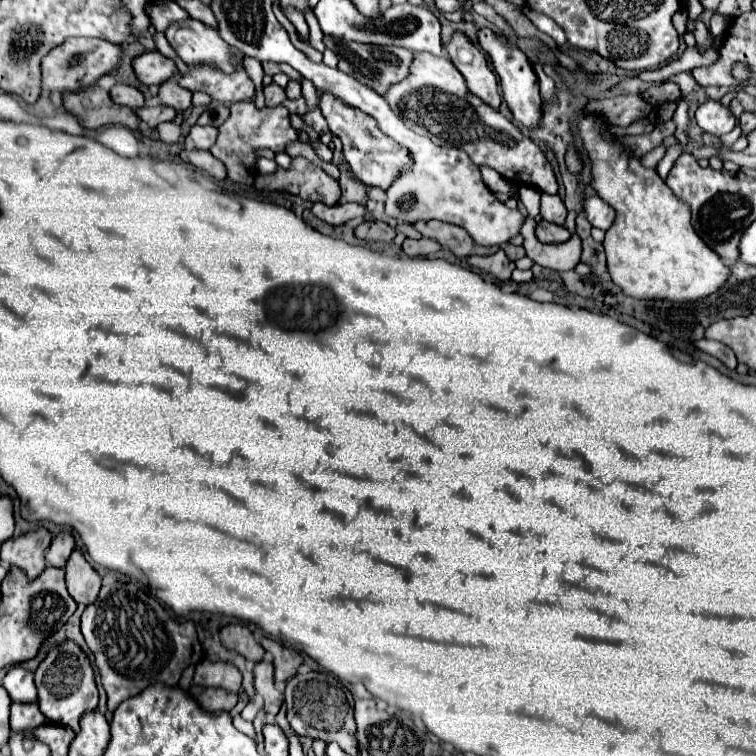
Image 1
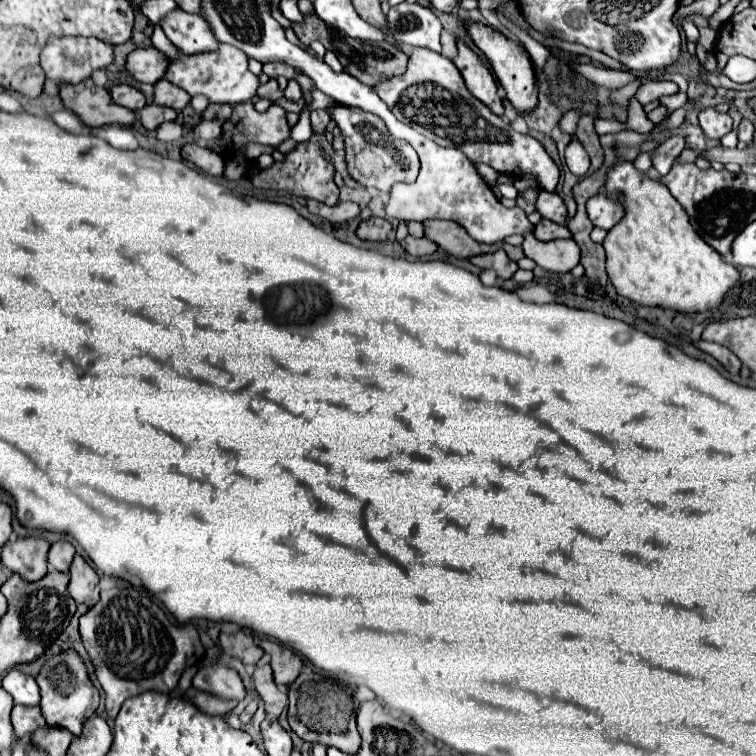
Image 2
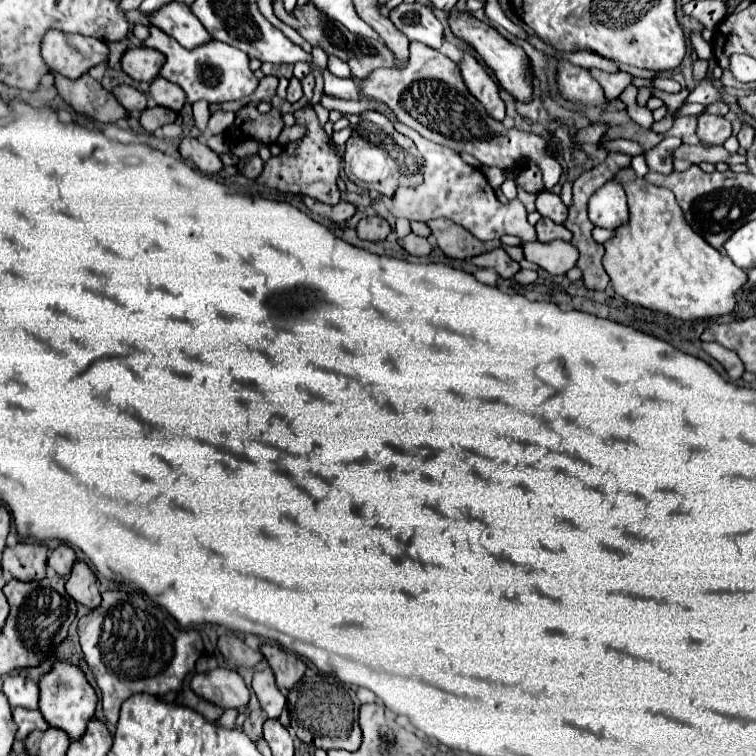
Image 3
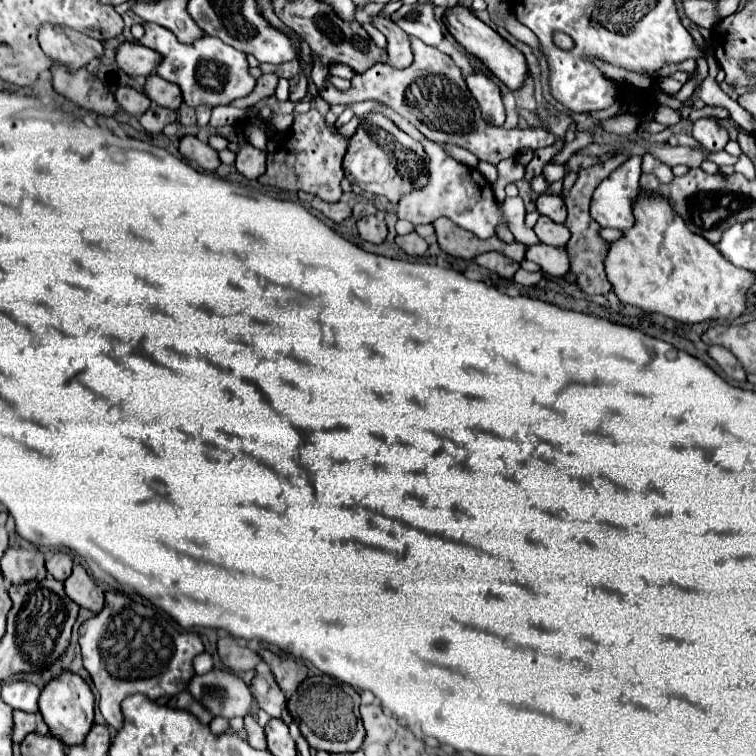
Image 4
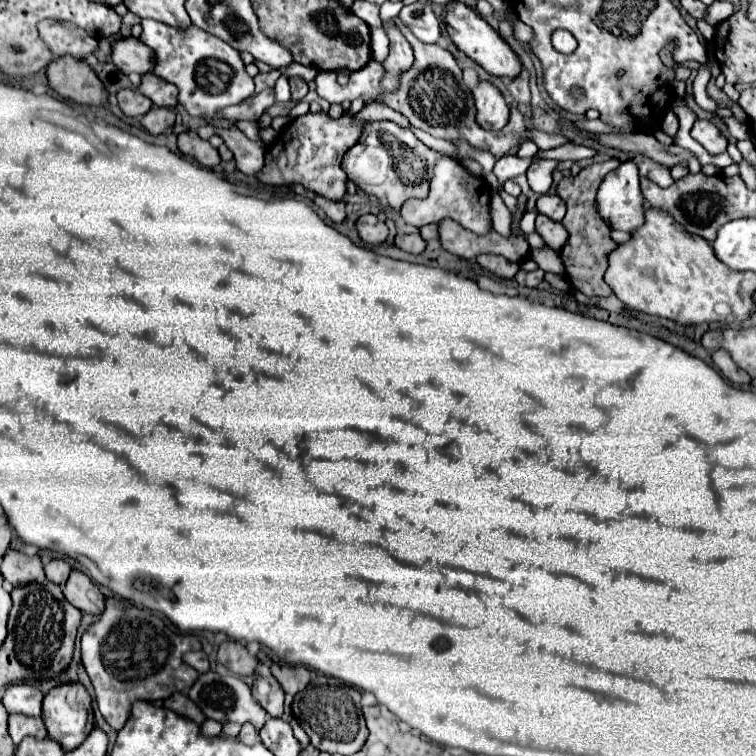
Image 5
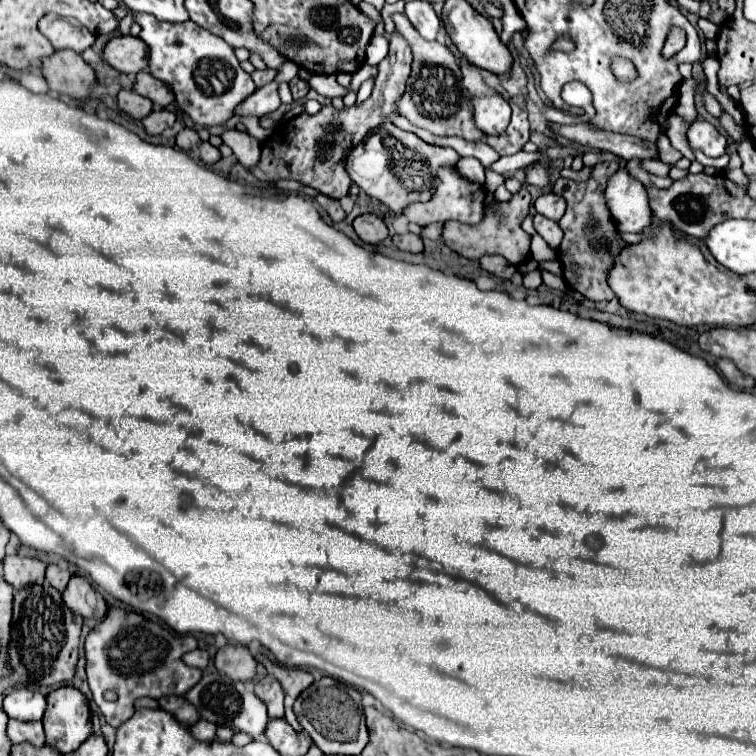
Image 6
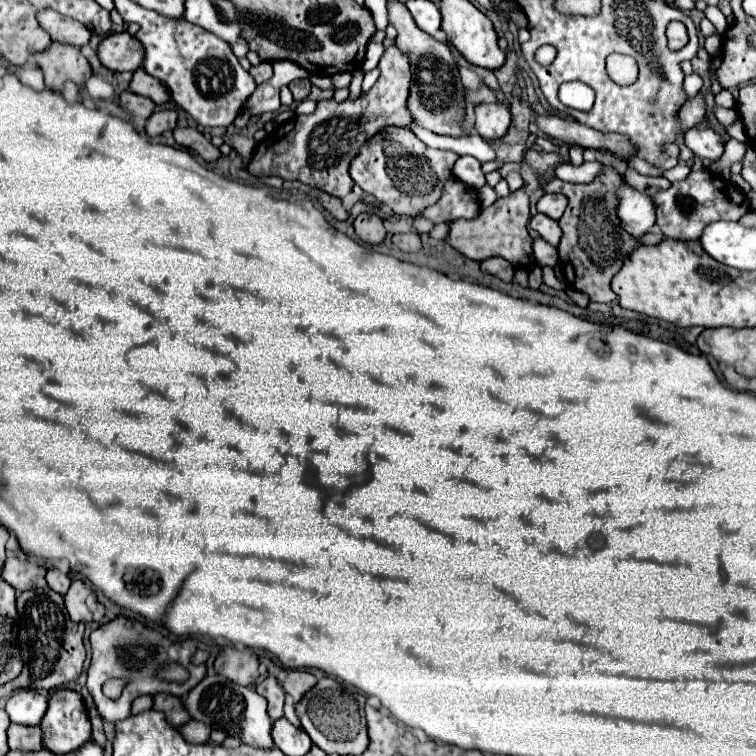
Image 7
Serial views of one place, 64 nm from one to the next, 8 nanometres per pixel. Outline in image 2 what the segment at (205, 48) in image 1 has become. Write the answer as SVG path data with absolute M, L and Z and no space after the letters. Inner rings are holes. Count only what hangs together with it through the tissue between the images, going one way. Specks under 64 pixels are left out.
M182 8L172 10L160 20L160 28L168 36L168 40L180 48L184 54L198 54L218 48L218 40L208 30L208 24L198 14L188 14Z

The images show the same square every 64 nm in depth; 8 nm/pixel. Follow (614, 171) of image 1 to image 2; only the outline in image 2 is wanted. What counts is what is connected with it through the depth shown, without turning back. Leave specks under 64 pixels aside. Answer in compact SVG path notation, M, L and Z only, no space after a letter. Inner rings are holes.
M620 162L612 166L612 170L608 170L604 188L612 196L620 192L622 194L620 200L626 208L622 224L616 224L604 240L606 272L616 292L636 304L660 306L660 308L668 308L668 310L676 310L684 314L706 312L706 310L718 308L724 302L726 292L740 280L740 272L736 266L724 262L722 256L696 234L696 230L688 222L688 214L684 212L680 202L674 200L668 188L652 180L646 172L638 172L632 162Z

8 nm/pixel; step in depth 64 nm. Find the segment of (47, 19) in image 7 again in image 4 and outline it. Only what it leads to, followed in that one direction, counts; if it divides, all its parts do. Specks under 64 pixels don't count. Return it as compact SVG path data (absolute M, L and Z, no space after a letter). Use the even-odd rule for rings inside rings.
M42 24L38 32L38 42L54 62L66 64L72 70L82 68L92 58L100 58L104 54L104 46L100 40L80 34L68 26Z

